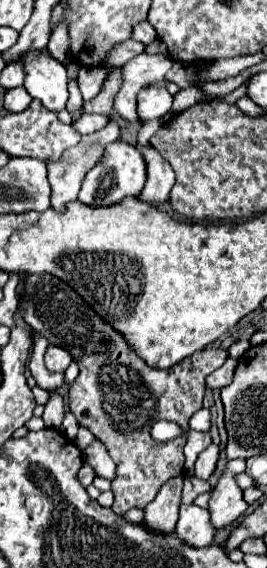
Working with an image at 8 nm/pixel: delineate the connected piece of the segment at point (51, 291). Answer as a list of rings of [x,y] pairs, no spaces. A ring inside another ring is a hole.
[[[48,274],[28,276],[22,312],[28,322],[38,322],[38,334],[50,344],[68,350],[80,366],[78,378],[70,384],[70,412],[82,428],[88,428],[106,446],[118,466],[118,478],[112,482],[112,510],[116,514],[124,514],[130,508],[144,510],[164,482],[184,474],[188,420],[202,408],[204,380],[226,362],[228,350],[204,348],[188,356],[180,366],[168,370],[148,368],[136,352],[130,352],[130,344],[120,332],[114,332],[66,282]],[[158,420],[176,422],[182,434],[168,442],[156,442],[150,438],[150,428]]]

